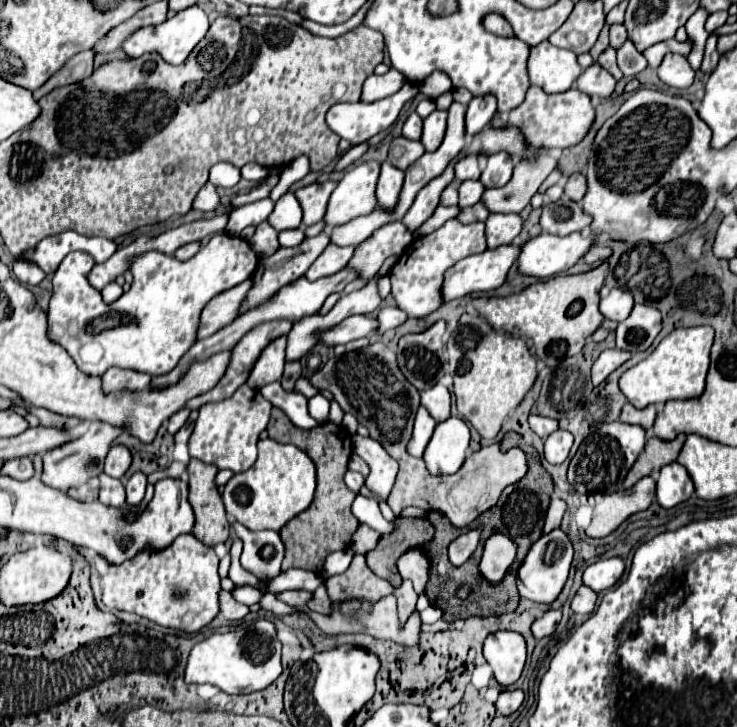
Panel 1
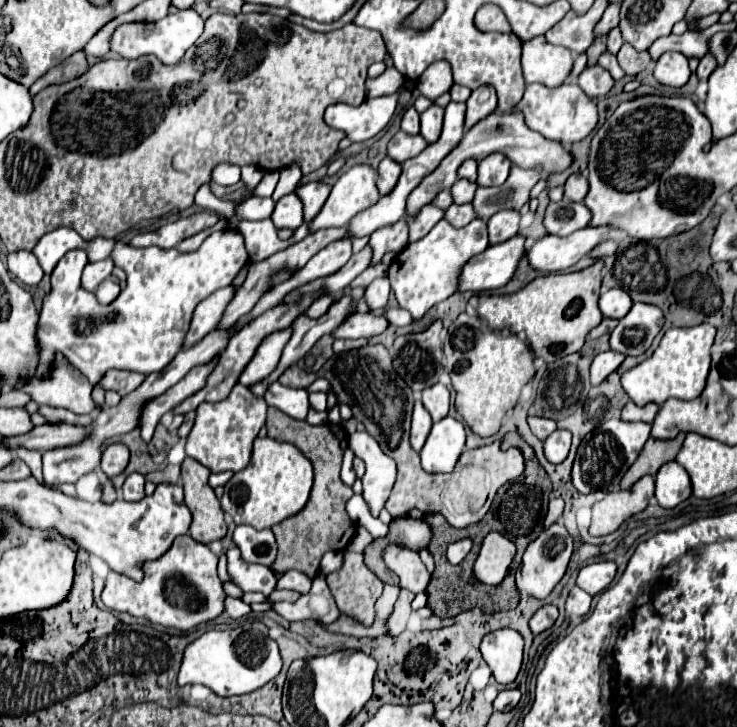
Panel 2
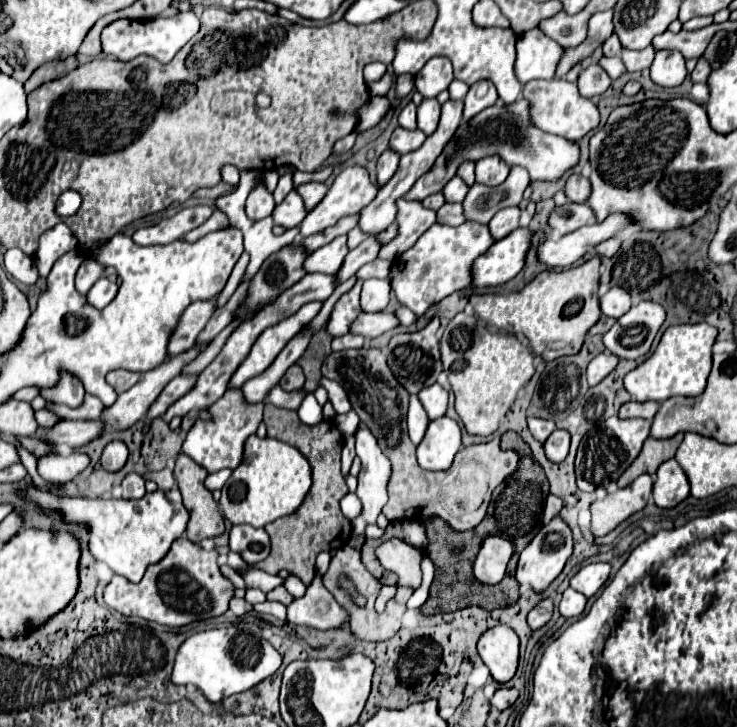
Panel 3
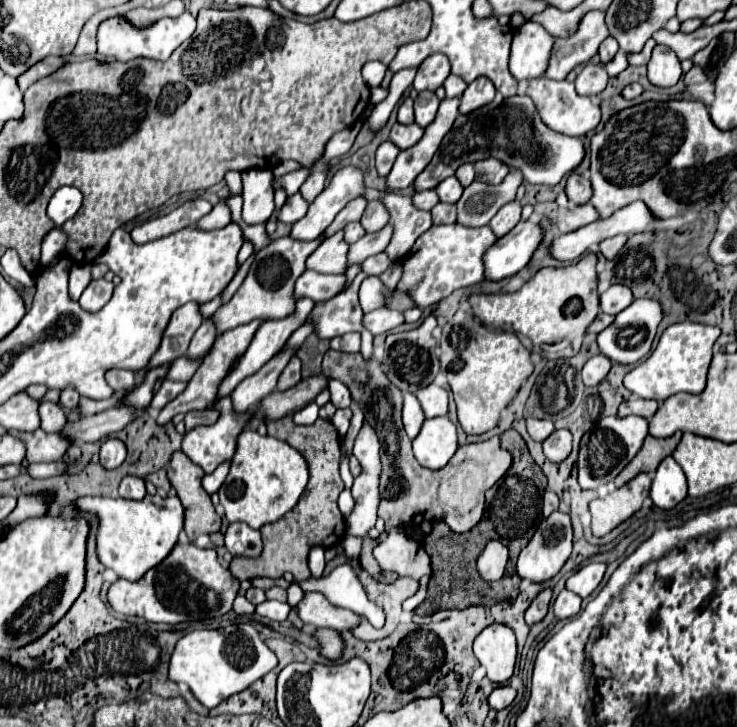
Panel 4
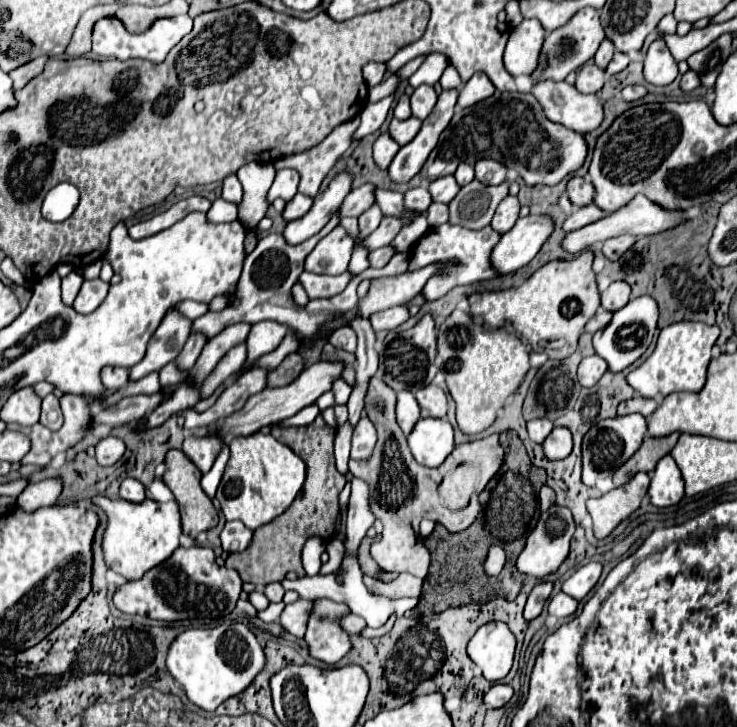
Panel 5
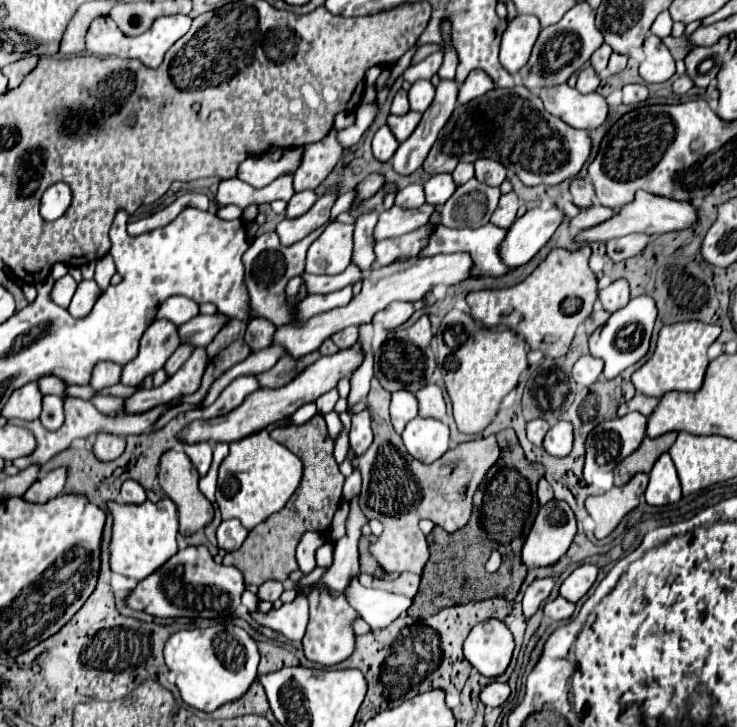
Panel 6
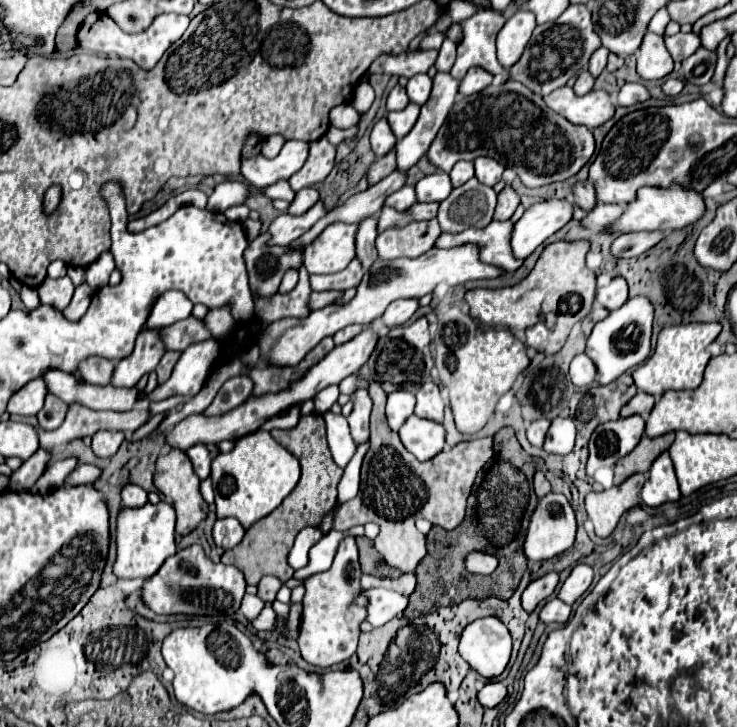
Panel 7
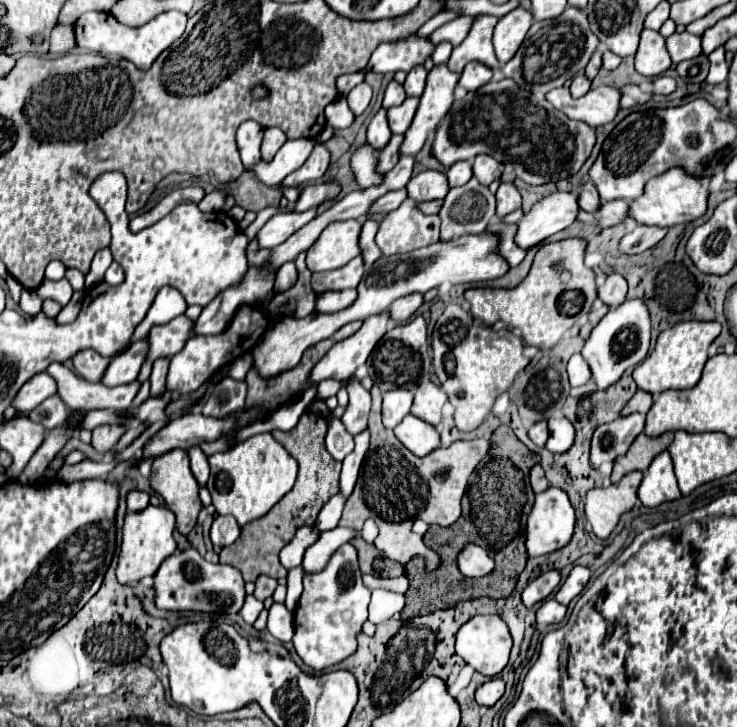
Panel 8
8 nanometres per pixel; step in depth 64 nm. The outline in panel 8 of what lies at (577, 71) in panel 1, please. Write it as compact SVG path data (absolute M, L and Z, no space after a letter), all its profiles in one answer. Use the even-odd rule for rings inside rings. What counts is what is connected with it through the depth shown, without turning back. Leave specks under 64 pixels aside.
M516 8L500 18L498 26L494 28L494 50L500 64L506 64L510 58L514 58L530 26L532 26L532 14L524 8Z

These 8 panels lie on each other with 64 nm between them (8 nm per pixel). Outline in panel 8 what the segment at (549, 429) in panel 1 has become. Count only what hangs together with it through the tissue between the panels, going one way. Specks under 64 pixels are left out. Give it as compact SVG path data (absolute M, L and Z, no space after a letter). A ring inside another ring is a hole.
M544 420L532 424L530 430L528 430L528 436L530 436L530 440L532 440L536 446L542 448L542 446L546 444L546 440L548 440L548 424L546 424Z

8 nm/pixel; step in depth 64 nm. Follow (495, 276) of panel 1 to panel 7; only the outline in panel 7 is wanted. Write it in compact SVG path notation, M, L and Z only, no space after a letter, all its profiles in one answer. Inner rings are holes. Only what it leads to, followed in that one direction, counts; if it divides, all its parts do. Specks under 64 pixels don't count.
M548 200L530 206L514 224L510 246L514 258L526 260L546 238L558 232L572 218L572 204L566 200Z

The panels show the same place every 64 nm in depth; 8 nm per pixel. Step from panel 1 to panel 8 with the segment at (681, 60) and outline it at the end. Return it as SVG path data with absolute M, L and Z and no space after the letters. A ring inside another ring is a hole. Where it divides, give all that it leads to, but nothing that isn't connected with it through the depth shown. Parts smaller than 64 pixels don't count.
M644 30L636 52L636 72L642 76L662 76L672 66L664 38L654 30Z

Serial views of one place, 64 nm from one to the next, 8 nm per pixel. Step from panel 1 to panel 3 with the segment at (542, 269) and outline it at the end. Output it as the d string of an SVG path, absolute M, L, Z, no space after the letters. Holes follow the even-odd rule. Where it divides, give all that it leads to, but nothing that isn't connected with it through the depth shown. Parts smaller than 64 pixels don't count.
M612 214L600 224L588 224L580 230L574 230L560 238L546 238L538 248L536 256L548 268L570 268L580 260L590 248L598 246L602 240L608 240L616 230L630 226L626 214Z

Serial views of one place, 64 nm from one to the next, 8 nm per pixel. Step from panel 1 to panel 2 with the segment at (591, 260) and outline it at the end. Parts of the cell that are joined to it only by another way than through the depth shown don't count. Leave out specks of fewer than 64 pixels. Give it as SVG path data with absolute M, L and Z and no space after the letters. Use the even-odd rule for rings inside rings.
M608 240L608 242L600 242L592 252L590 252L590 256L594 258L594 260L598 260L598 258L604 258L604 256L612 256L614 252L616 252L616 248L618 248L618 244L614 242L614 240Z

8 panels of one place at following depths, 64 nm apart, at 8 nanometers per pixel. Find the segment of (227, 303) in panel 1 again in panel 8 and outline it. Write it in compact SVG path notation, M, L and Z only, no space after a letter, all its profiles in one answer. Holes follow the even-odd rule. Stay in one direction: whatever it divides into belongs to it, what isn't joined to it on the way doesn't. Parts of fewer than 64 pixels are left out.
M146 338L134 342L130 346L130 350L118 354L116 358L112 358L108 370L106 370L106 378L102 378L102 382L106 386L118 386L118 384L130 384L138 378L142 362L146 362L150 352L150 342L146 342Z

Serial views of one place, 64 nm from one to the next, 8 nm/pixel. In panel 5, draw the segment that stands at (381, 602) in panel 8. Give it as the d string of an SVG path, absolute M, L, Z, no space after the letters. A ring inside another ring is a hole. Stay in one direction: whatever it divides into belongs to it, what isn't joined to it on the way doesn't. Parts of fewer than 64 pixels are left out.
M348 555L344 558L340 572L332 572L332 574L326 574L326 576L304 576L304 578L296 578L294 582L282 580L282 586L284 586L284 590L296 590L296 592L298 592L302 598L306 598L306 600L328 598L328 600L332 600L332 602L342 602L342 604L346 604L354 614L362 616L370 628L380 628L380 626L384 626L386 620L390 618L390 614L402 616L404 612L414 609L419 602L419 598L390 600L390 598L384 598L384 596L374 596L374 594L370 594L368 588L364 586L364 582L362 582L362 570L360 570L358 558L352 555Z

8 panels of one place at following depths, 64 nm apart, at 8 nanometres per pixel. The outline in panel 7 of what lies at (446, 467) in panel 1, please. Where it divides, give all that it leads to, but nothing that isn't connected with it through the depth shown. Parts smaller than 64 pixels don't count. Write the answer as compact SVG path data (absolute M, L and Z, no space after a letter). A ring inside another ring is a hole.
M410 416L400 428L400 440L418 460L430 460L444 450L446 430L438 422Z

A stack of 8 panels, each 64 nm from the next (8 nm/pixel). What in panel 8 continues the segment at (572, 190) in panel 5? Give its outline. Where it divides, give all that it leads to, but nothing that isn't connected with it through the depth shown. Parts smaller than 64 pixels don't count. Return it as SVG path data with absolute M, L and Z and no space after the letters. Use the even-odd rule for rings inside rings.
M586 182L582 184L580 188L580 194L578 194L578 204L582 210L586 212L596 212L598 206L600 206L600 196L598 196L598 190L592 182Z

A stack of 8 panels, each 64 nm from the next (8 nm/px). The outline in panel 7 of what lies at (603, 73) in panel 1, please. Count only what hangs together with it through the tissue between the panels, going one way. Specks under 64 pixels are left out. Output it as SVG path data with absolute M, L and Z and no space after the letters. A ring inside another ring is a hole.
M582 72L582 74L576 78L574 92L580 94L580 96L584 96L584 94L588 94L588 92L594 88L594 82L596 82L596 78L594 78L590 72Z

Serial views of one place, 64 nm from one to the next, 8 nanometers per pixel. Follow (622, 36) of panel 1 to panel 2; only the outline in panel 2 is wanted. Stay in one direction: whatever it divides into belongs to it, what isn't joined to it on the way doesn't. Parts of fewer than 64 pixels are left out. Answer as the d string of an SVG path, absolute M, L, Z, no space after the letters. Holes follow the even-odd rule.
M612 28L612 30L608 32L608 52L618 54L618 50L620 50L622 44L624 44L624 40L622 40L620 28Z

